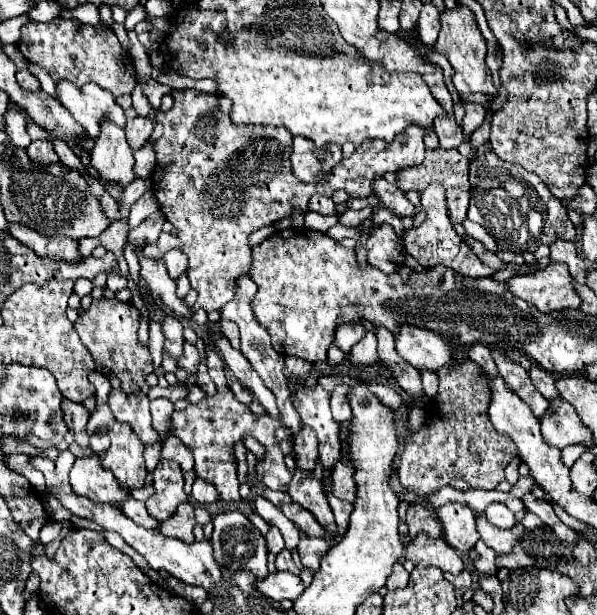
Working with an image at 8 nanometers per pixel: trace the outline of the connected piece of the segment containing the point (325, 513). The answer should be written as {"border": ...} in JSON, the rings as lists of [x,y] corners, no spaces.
{"border":[[[295,467],[287,493],[291,495],[291,499],[295,499],[295,503],[311,509],[319,523],[323,523],[323,527],[327,527],[327,531],[335,535],[335,519],[331,515],[331,507],[327,503],[327,497],[323,495],[321,483],[313,475],[307,475],[299,467]]]}

